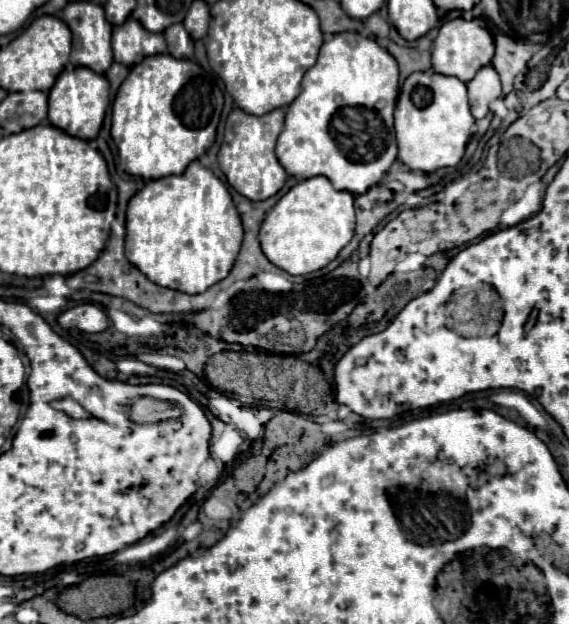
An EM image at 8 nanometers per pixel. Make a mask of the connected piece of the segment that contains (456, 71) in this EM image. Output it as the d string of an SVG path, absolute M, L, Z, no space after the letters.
M453 19L439 27L439 35L431 47L431 61L433 69L441 75L453 75L461 81L471 81L475 73L489 65L495 52L494 38L483 19Z

